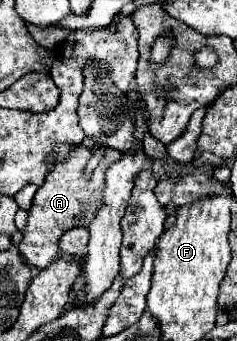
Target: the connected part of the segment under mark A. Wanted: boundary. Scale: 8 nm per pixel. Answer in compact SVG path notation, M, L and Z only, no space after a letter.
M87 146L73 148L67 162L55 164L55 168L45 178L45 184L35 192L33 206L29 208L29 216L27 216L27 226L23 230L23 240L17 246L17 250L21 252L21 256L25 258L25 262L29 266L41 270L61 254L59 238L63 236L63 232L77 226L77 216L81 216L81 212L85 212L83 226L87 228L87 222L93 220L93 216L97 214L97 208L101 208L101 188L105 188L105 182L103 182L105 164L113 164L113 160L117 160L117 156L121 156L121 152L117 152L113 148L105 148L105 160L101 160L101 164L93 172L91 180L85 180L81 176L81 168L85 168L85 160L89 160Z

